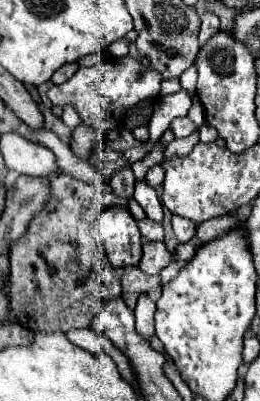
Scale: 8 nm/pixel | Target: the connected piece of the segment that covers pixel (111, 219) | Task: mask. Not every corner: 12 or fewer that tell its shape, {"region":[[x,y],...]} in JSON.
{"region":[[125,206],[93,224],[113,268],[137,266],[141,232]]}

